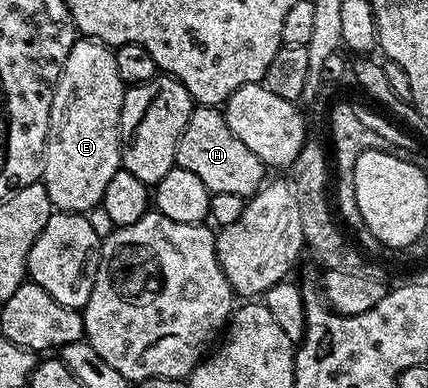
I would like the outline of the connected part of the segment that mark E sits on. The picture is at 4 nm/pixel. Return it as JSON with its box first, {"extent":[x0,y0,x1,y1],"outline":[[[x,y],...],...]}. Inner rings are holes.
{"extent":[41,38,127,214],"outline":[[[78,38],[63,62],[61,73],[53,85],[53,101],[49,115],[49,133],[45,139],[45,157],[41,167],[41,180],[58,212],[87,214],[98,207],[107,190],[107,182],[115,178],[121,166],[121,107],[127,85],[115,70],[114,49],[100,40]]]}

